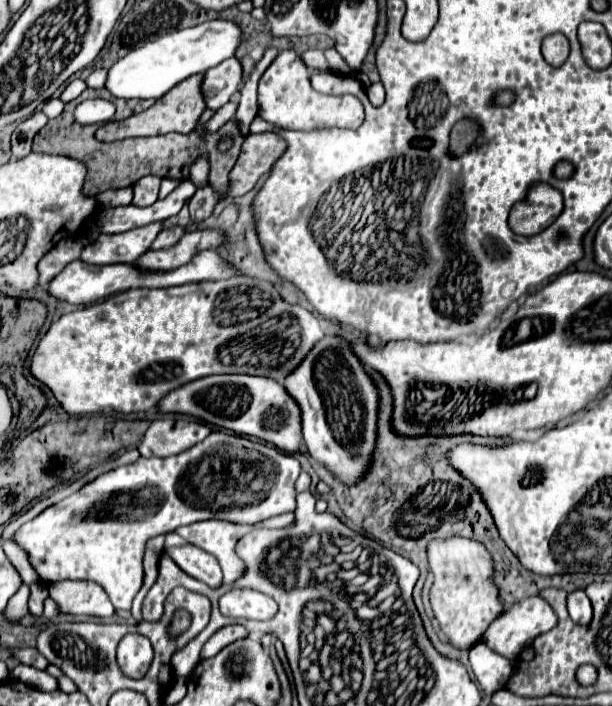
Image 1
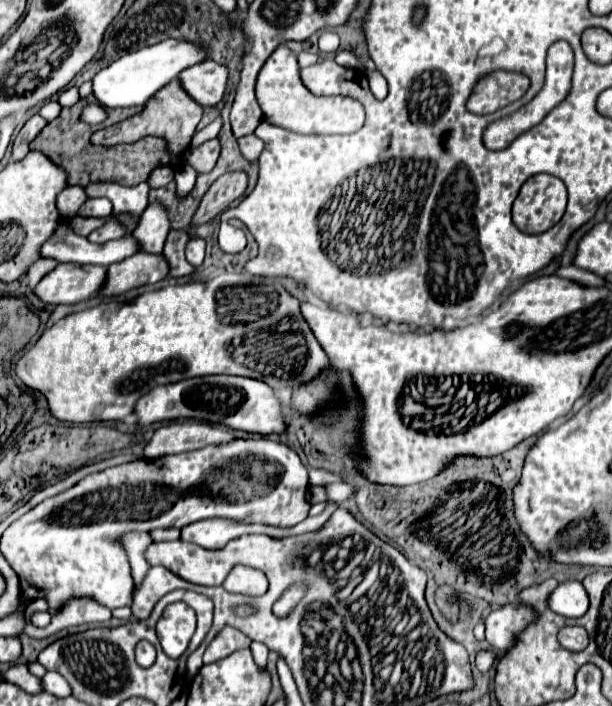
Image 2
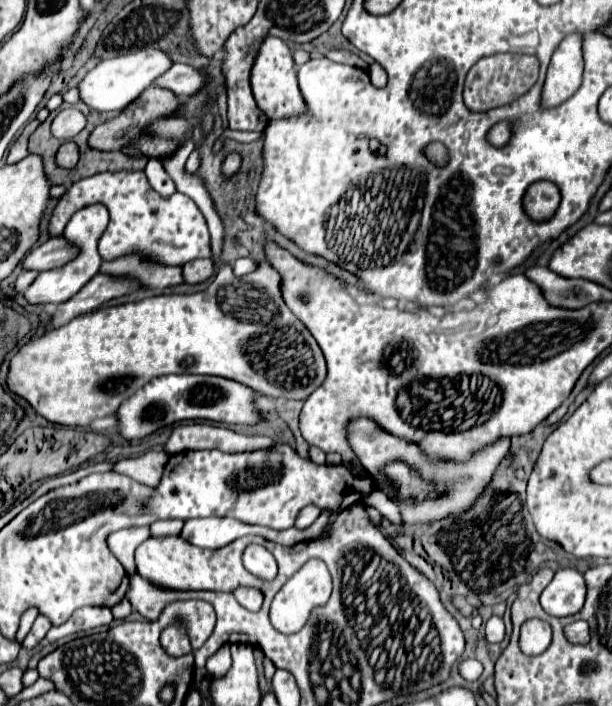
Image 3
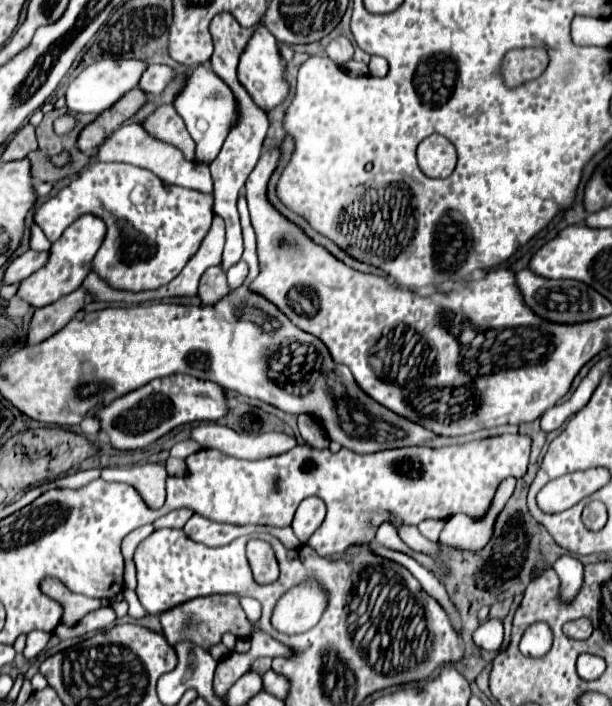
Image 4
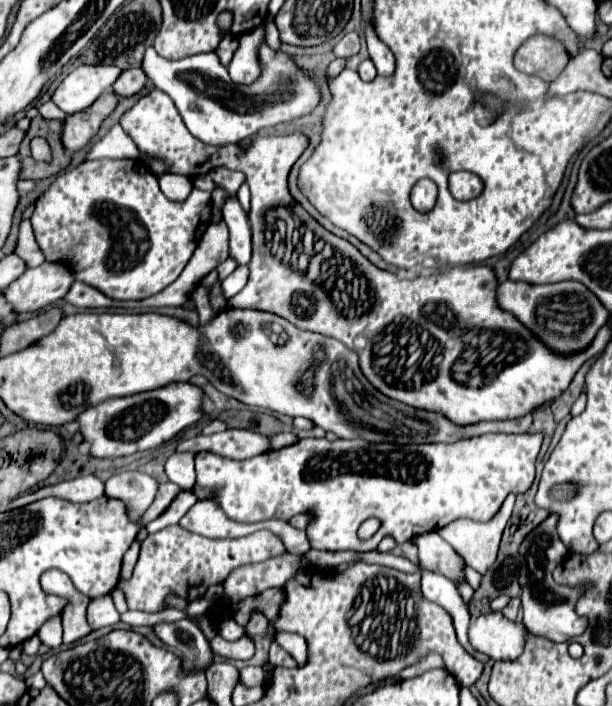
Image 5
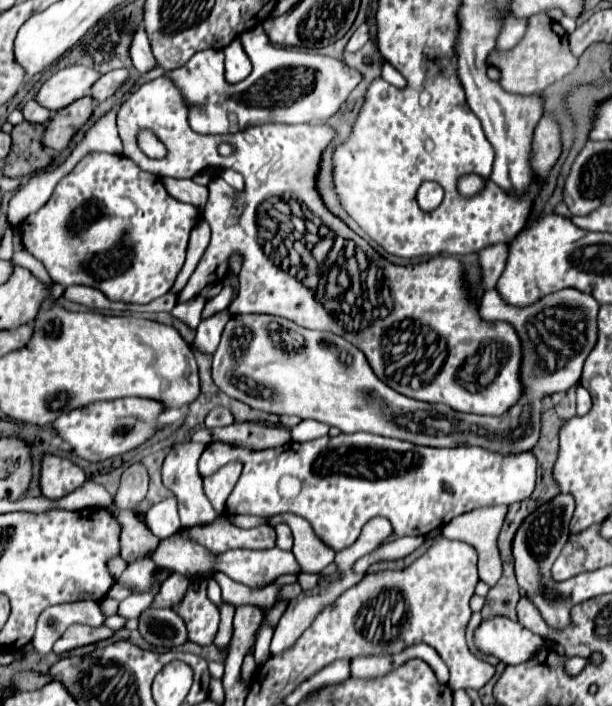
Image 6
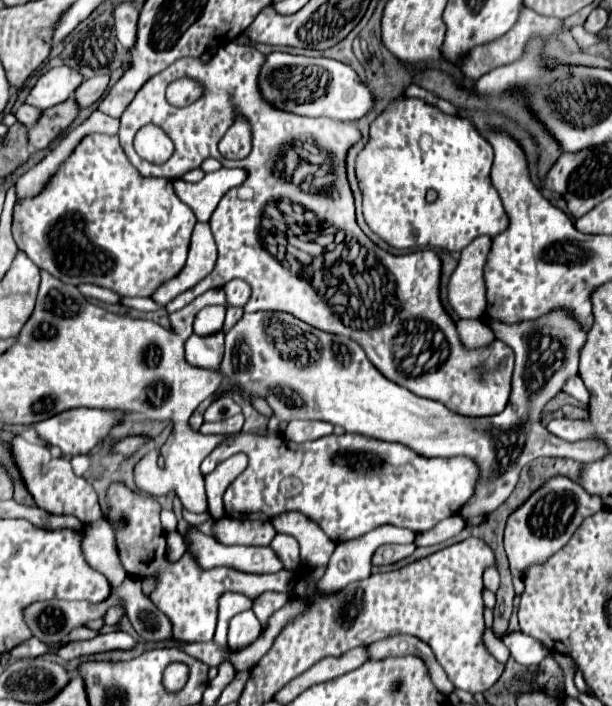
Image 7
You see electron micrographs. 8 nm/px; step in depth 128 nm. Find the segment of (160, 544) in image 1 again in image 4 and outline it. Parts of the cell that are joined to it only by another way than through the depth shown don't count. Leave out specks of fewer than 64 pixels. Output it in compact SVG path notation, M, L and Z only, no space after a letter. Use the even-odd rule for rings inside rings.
M140 526L138 530L130 532L130 534L124 538L124 542L122 542L122 552L124 552L124 558L126 558L126 560L132 560L132 554L134 554L134 550L136 550L136 546L138 546L148 534L152 534L152 526Z

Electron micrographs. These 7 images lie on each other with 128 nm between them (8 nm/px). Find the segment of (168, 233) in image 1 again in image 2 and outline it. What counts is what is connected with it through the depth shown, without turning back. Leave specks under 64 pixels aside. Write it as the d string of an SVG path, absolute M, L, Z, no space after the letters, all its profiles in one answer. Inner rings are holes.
M254 134L244 136L244 138L238 138L238 146L240 146L244 158L248 158L248 160L258 160L260 152L264 150L262 140L258 136L254 136ZM228 172L228 174L220 176L210 186L210 190L204 194L202 204L194 216L194 224L208 222L218 212L226 210L228 204L232 204L238 196L244 194L246 184L248 184L248 176L244 172ZM170 230L168 240L166 240L166 246L164 246L164 256L166 256L168 264L170 264L170 270L176 272L176 278L188 276L188 274L192 274L196 270L184 258L184 246L186 246L188 238L190 236L184 230Z

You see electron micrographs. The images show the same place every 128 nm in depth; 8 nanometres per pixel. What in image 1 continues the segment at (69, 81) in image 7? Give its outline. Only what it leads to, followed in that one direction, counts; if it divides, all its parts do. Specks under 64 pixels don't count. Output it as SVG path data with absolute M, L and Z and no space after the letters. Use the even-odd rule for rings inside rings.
M208 20L186 30L162 34L152 41L142 42L140 46L132 48L124 58L120 58L108 70L106 88L114 98L156 100L188 76L202 74L222 60L232 58L234 50L240 44L240 36L240 28L228 20Z

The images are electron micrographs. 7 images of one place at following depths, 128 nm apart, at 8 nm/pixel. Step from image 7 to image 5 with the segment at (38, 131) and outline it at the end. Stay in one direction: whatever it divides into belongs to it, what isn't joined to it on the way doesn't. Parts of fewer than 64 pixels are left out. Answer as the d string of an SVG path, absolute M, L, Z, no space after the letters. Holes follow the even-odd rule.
M104 92L92 106L82 112L70 114L64 120L62 144L68 152L76 152L88 144L88 140L98 132L102 120L116 108L118 98L112 92Z

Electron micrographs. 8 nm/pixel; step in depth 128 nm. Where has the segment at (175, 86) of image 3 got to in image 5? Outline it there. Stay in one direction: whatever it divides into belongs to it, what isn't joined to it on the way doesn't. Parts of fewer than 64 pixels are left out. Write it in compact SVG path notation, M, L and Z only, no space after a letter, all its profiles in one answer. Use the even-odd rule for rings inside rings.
M130 68L130 70L122 70L120 76L116 78L116 82L112 84L112 92L122 98L122 96L132 96L138 90L144 88L144 84L148 82L148 78L144 76L142 68Z

